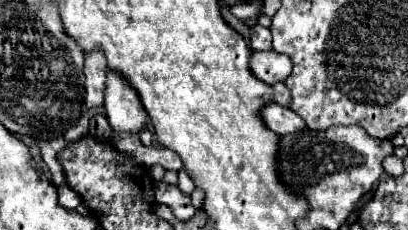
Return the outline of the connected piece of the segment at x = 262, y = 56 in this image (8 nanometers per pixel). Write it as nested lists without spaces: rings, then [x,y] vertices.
[[[255,51],[251,57],[251,71],[269,85],[285,81],[291,75],[291,69],[291,59],[275,51]]]

